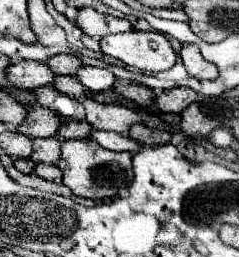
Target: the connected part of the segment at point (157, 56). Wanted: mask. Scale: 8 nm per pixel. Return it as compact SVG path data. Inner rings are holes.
M129 30L129 32L105 36L101 38L99 44L103 54L119 58L127 66L145 72L169 70L177 60L169 40L159 32Z

